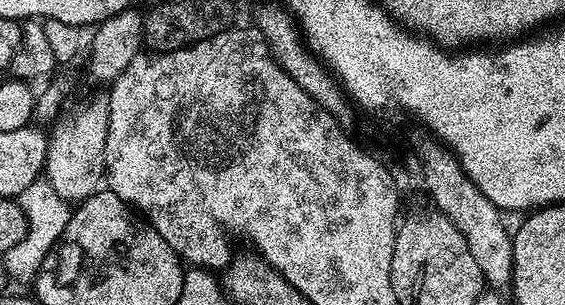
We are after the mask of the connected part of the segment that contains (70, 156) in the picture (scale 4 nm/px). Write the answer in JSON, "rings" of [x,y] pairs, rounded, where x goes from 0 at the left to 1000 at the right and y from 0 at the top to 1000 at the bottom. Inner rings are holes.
{"rings":[[[186,311],[173,315],[161,341],[149,344],[133,380],[113,390],[104,390],[94,410],[96,449],[92,439],[85,459],[78,577],[110,656],[143,662],[175,626],[188,574],[193,325]]]}

